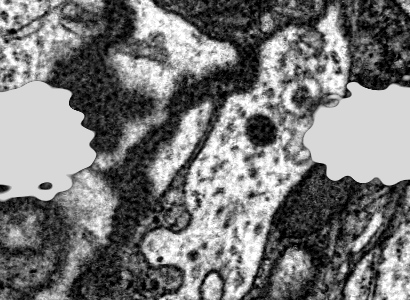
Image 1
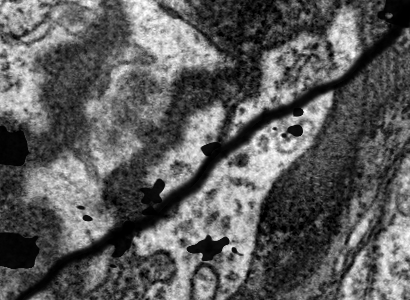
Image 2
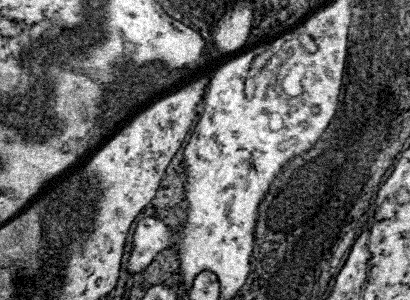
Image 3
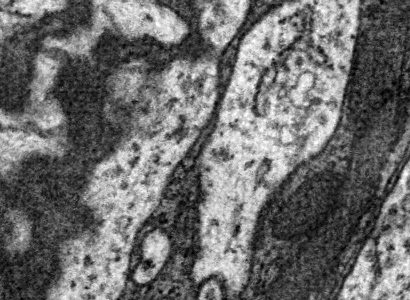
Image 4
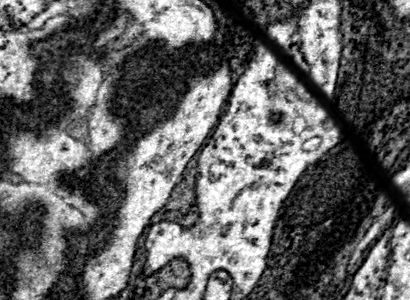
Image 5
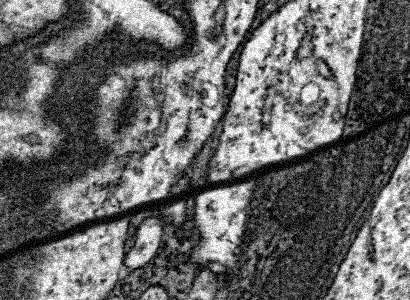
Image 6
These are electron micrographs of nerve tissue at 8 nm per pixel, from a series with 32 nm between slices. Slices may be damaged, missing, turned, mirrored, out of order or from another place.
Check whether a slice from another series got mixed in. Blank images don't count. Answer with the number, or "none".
none

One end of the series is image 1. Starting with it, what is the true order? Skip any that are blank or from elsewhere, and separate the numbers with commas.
1, 2, 5, 3, 4, 6

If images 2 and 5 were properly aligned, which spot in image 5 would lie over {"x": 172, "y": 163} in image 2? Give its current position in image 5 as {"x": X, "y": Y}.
{"x": 170, "y": 141}

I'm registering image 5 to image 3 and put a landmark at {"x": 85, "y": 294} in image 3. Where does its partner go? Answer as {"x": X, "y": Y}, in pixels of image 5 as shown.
{"x": 94, "y": 294}

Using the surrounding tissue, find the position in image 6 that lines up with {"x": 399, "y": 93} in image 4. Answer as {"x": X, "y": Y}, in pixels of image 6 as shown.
{"x": 403, "y": 103}

